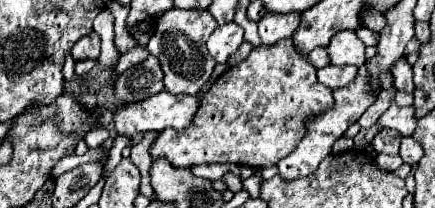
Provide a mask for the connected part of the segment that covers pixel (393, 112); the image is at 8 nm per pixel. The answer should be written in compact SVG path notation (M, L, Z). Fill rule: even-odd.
M393 101L393 103L389 105L389 109L379 117L377 125L395 129L395 131L399 131L401 135L409 137L409 135L413 135L417 121L415 121L415 117L411 117L411 107L399 107L399 105Z

